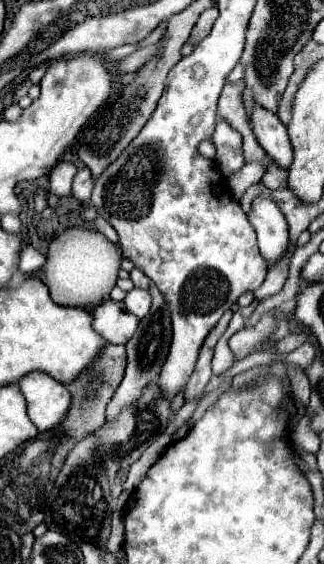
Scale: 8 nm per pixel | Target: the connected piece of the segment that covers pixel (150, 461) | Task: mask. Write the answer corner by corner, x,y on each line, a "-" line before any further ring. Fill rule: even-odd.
159,434
159,438
155,438
155,442
153,442
153,444
143,452
143,456
131,466
129,478
127,478
127,482
123,484
123,488
125,488
127,492
131,492
133,488
139,486
139,482
145,478
147,470
155,464
155,460
165,452
165,448
167,448
171,442
173,442
173,440
167,438
167,434

